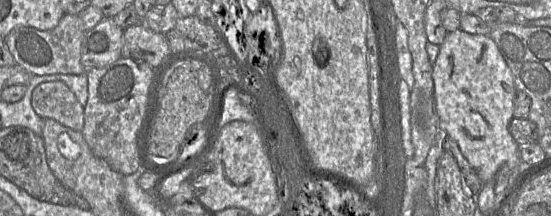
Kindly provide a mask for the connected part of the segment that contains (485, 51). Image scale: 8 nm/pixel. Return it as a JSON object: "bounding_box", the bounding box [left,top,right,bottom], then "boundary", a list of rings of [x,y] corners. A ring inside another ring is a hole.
{"bounding_box":[432,29,520,185],"boundary":[[[458,29],[447,33],[440,45],[439,54],[433,65],[432,78],[441,127],[448,137],[457,142],[463,156],[484,185],[505,163],[520,155],[520,146],[509,131],[509,123],[514,118],[517,92],[512,71],[489,35],[469,34]]]}

